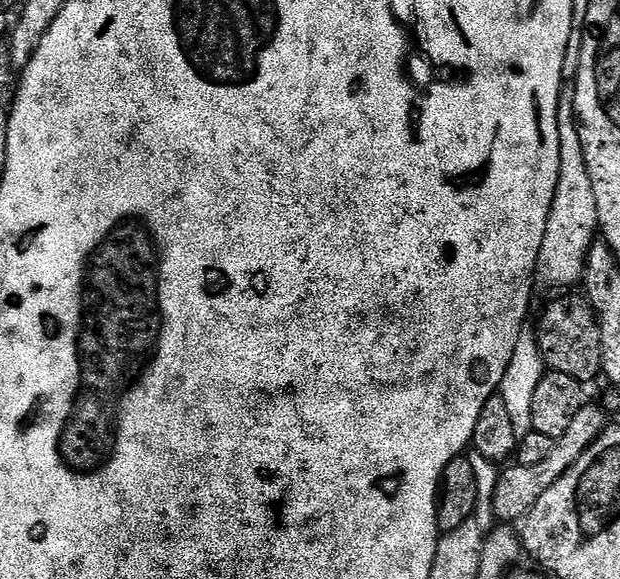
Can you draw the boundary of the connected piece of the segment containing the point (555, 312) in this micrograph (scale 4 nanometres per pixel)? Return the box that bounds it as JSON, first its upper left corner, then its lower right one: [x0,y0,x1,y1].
[536,293,602,384]

